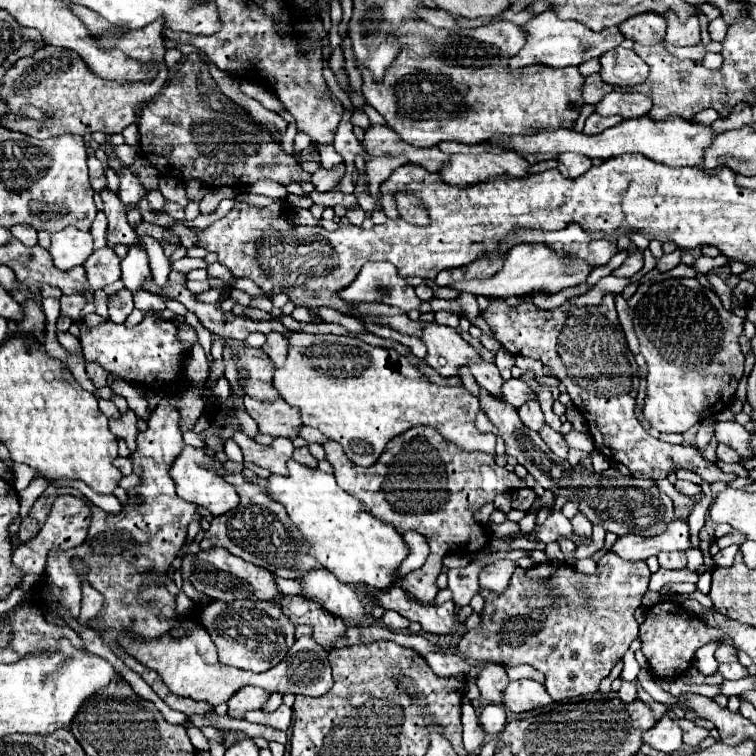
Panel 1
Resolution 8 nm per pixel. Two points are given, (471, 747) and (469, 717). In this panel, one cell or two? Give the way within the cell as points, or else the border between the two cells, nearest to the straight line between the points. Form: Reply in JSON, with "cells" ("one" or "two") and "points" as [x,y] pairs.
{"cells":"one","points":[[469,732]]}

